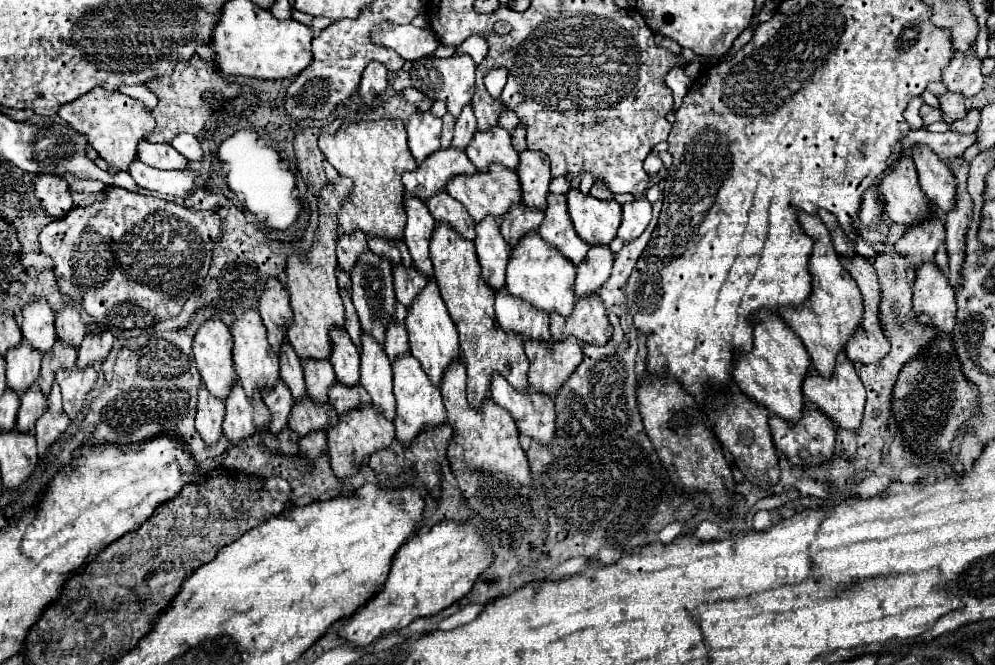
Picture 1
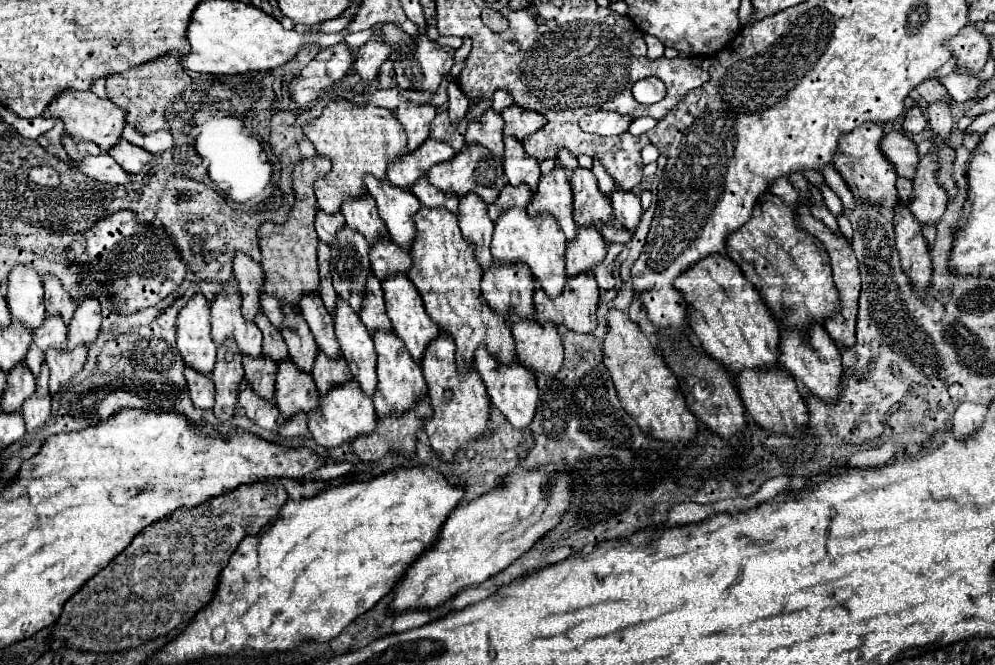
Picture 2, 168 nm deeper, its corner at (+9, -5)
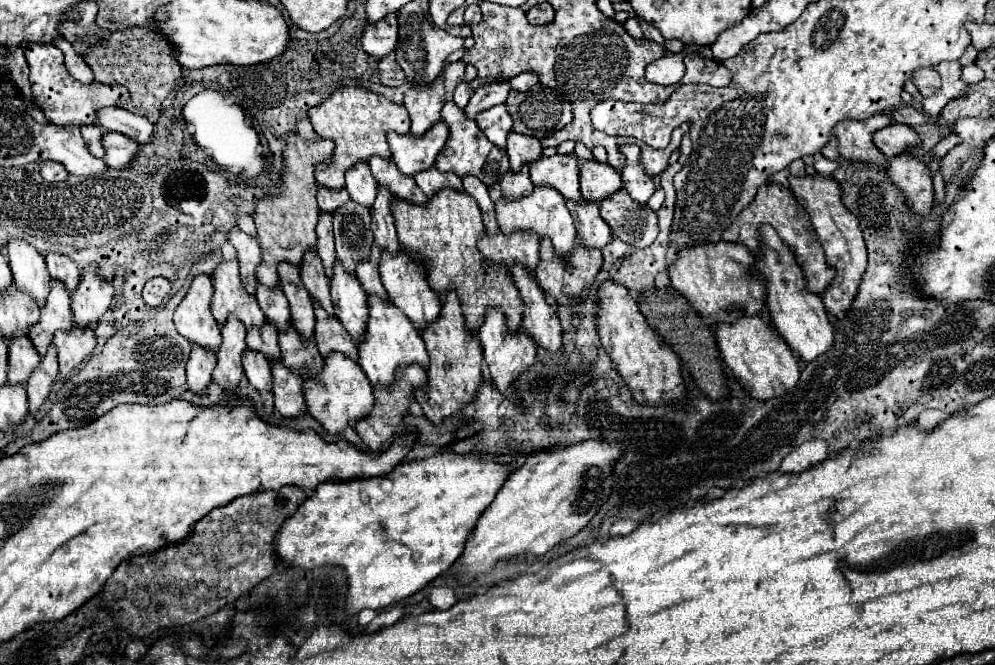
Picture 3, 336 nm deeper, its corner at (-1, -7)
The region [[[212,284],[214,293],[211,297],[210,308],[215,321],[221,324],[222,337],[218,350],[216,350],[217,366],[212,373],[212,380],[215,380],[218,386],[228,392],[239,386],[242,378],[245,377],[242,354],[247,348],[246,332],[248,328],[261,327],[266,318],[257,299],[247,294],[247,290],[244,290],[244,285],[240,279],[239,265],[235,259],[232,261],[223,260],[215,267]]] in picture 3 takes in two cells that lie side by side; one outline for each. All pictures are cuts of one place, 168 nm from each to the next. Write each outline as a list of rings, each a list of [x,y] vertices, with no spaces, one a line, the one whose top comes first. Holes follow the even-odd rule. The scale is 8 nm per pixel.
[[[235,259],[223,260],[215,267],[212,284],[214,293],[210,308],[216,322],[222,325],[233,314],[246,328],[261,327],[265,323],[266,318],[259,302],[244,290],[239,265]]]
[[[230,314],[220,326],[222,341],[216,350],[217,366],[212,373],[221,388],[227,392],[236,388],[244,378],[242,354],[246,350],[246,332],[248,328],[243,326],[236,315]]]

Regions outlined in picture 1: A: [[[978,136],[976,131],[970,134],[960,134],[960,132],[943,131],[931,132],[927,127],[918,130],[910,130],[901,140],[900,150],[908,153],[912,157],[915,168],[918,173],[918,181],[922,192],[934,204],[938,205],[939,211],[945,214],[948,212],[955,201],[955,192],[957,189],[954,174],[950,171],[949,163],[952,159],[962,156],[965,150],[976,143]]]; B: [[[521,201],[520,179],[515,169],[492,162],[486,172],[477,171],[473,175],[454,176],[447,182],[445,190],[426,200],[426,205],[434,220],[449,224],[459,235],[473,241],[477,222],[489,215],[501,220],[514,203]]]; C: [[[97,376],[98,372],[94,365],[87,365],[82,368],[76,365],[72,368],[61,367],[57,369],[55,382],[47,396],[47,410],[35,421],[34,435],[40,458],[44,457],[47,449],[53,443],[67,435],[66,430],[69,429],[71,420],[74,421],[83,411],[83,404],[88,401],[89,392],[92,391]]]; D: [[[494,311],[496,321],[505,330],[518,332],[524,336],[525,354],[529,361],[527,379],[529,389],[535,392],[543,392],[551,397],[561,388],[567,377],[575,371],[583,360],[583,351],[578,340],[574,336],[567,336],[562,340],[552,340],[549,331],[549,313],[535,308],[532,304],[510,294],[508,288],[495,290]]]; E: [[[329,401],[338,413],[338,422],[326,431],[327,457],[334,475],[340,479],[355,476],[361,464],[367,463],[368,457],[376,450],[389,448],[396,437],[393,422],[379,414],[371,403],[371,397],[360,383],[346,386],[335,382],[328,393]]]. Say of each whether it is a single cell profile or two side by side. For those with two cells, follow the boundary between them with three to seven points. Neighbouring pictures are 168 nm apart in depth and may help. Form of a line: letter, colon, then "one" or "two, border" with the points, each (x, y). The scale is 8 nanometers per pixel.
A: two, border (909, 152), (915, 144), (926, 144), (948, 165)
B: two, border (444, 191), (454, 197), (476, 222)
C: two, border (55, 381), (60, 389), (63, 411), (71, 419)
D: two, border (525, 339), (531, 337), (545, 341), (552, 340)
E: two, border (370, 403), (350, 409), (339, 417)

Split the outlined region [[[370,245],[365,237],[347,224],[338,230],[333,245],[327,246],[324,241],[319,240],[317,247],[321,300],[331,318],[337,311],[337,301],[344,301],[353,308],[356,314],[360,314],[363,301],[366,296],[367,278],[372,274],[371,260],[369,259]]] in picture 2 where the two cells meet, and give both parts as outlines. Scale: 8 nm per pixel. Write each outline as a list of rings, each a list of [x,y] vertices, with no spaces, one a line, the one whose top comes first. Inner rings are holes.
[[[347,224],[338,230],[335,242],[330,245],[330,269],[332,273],[333,287],[338,295],[338,300],[344,301],[353,308],[356,314],[360,314],[363,301],[366,296],[367,278],[372,274],[371,260],[369,259],[370,245],[365,237]]]
[[[319,240],[317,257],[320,278],[319,294],[332,318],[337,311],[338,295],[332,282],[332,273],[330,269],[330,246],[327,246],[324,241]]]

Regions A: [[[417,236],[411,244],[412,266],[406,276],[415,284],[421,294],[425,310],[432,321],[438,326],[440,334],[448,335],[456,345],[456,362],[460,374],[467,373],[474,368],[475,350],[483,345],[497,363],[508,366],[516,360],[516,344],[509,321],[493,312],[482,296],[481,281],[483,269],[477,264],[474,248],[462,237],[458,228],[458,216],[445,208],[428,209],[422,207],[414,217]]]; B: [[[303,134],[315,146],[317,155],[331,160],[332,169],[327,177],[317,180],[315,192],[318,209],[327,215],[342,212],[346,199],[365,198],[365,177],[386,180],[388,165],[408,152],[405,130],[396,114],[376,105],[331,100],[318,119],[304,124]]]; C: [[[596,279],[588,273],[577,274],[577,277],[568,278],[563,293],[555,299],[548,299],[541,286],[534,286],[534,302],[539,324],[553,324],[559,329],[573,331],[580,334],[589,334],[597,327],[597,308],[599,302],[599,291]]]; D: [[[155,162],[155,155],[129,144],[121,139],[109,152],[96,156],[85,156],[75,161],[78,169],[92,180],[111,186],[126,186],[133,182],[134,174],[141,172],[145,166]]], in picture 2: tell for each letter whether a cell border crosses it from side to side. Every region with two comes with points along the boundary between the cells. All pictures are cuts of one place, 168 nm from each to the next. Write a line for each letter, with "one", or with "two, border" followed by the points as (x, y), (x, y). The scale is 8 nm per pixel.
A: one
B: one
C: one
D: two, border (108, 152), (122, 168), (133, 174)

